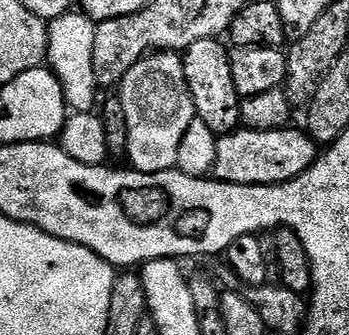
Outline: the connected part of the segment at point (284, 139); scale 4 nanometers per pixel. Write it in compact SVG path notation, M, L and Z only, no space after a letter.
M294 126L272 131L240 129L222 136L217 145L214 178L220 183L233 185L277 185L296 179L314 165L317 158L317 144L306 130L295 130Z

